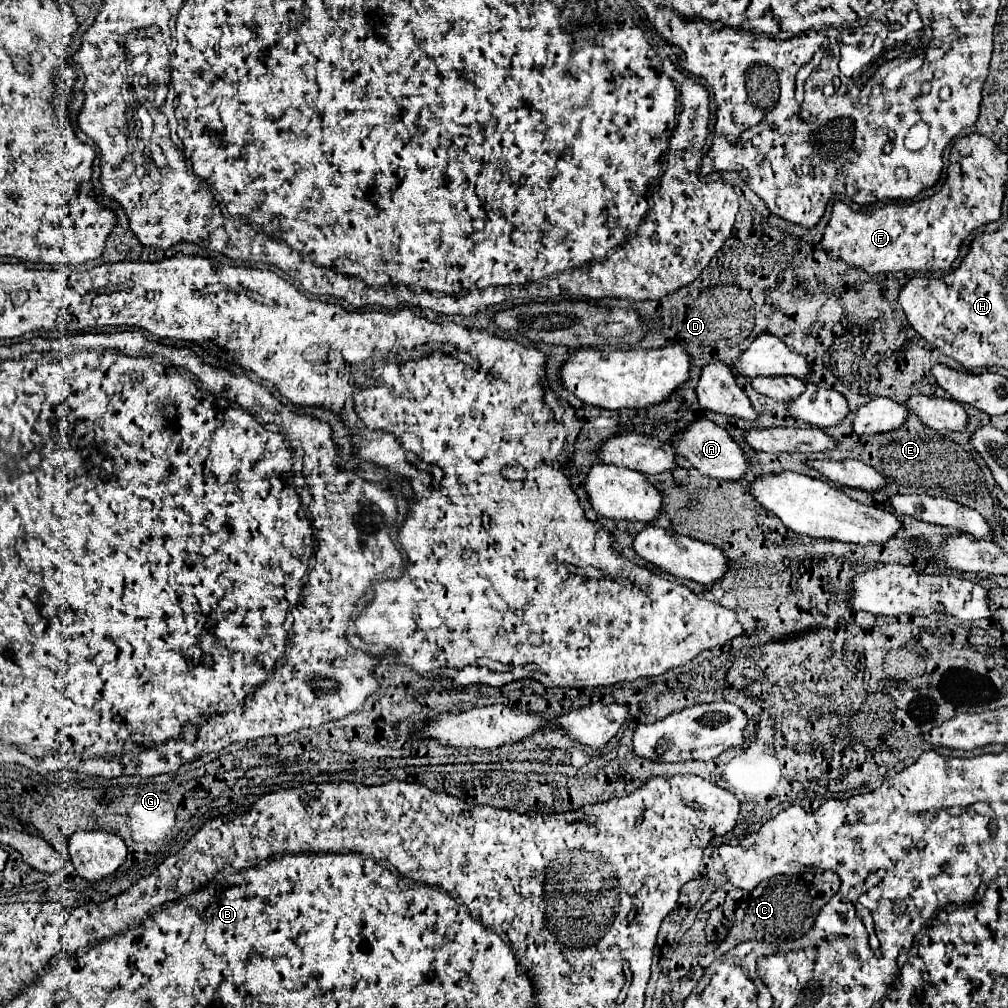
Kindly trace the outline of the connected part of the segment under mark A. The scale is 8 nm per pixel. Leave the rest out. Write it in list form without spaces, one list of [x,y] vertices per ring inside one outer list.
[[[697,420],[695,424],[691,424],[685,432],[681,434],[675,434],[673,438],[673,448],[677,452],[677,456],[685,456],[693,462],[693,466],[701,472],[701,474],[707,474],[707,476],[713,476],[713,478],[719,478],[719,480],[731,480],[731,482],[737,482],[745,476],[747,468],[749,468],[749,460],[745,458],[745,452],[741,450],[741,446],[731,438],[731,434],[709,422],[709,420]]]

